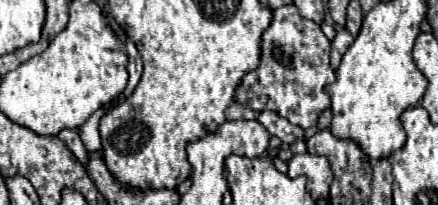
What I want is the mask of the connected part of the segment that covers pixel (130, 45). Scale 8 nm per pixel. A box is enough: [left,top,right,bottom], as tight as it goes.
[117,35,143,99]

